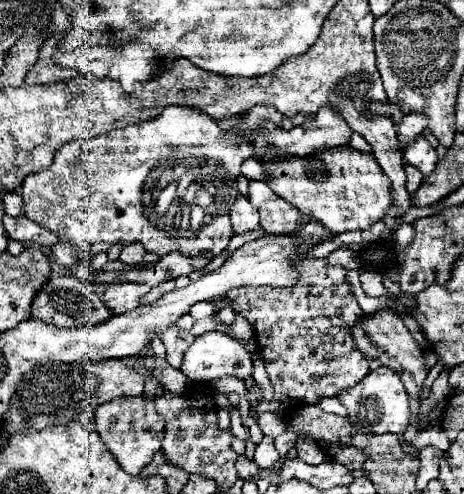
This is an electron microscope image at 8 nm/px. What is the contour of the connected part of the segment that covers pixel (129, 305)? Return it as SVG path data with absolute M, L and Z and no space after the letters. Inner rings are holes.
M125 282L125 284L101 284L105 304L113 314L123 314L139 306L139 298L147 292L145 284Z

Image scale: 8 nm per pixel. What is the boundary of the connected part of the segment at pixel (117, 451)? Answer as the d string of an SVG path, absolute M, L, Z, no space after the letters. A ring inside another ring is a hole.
M123 398L113 400L109 404L101 404L97 408L97 432L103 438L107 450L115 456L117 464L127 470L127 474L139 476L141 470L153 460L153 456L161 450L163 440L163 418L155 412L153 398Z

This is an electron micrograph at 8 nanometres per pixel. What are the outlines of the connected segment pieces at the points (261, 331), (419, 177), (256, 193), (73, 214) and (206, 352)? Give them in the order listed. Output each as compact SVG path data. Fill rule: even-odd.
M312 259L295 265L299 273L299 282L291 288L271 288L271 286L245 286L231 288L227 296L233 300L235 310L245 316L255 328L255 338L259 344L261 358L265 362L267 376L273 384L273 400L285 406L283 416L289 416L289 408L295 402L317 404L321 398L339 396L339 392L351 388L369 372L369 360L355 348L351 326L363 318L363 310L357 304L357 298L347 282L347 270L343 266L331 266L323 259ZM311 278L328 278L328 286L319 286Z
M405 166L405 174L407 174L407 184L405 184L407 192L413 194L419 188L419 184L423 182L423 174L413 166Z
M255 180L249 184L249 202L257 208L261 216L261 228L269 234L291 234L305 226L309 220L293 204L279 198L265 180Z
M169 106L155 120L131 124L123 130L111 130L89 140L75 140L61 146L55 152L55 160L47 170L39 174L29 174L25 178L25 184L21 186L21 196L25 204L21 216L43 224L47 230L55 232L57 238L71 244L77 254L81 254L93 244L127 246L133 242L141 242L145 252L155 252L157 256L167 256L171 252L181 252L189 258L201 252L211 252L213 256L219 256L235 234L229 222L229 212L225 210L225 200L217 200L219 206L215 216L205 212L203 226L199 230L191 230L191 224L187 222L173 222L175 216L167 216L167 210L177 198L177 182L185 172L211 172L207 174L211 178L205 180L207 184L211 180L211 186L223 180L237 180L241 162L249 158L251 152L253 146L247 140L221 130L215 120L211 122L197 108Z
M205 332L203 336L197 336L195 342L185 350L179 370L191 382L211 382L211 380L217 380L223 376L237 376L243 380L243 378L251 376L253 362L251 362L251 354L237 340L231 340L229 336L225 336L221 332Z

